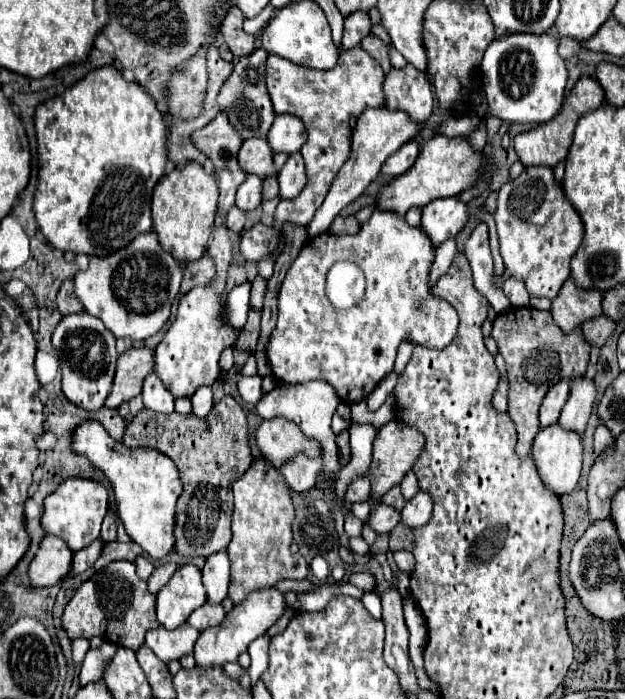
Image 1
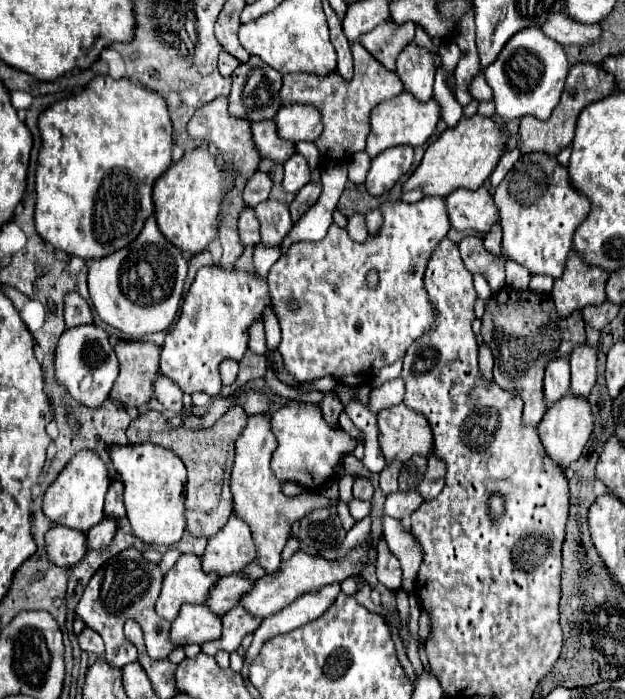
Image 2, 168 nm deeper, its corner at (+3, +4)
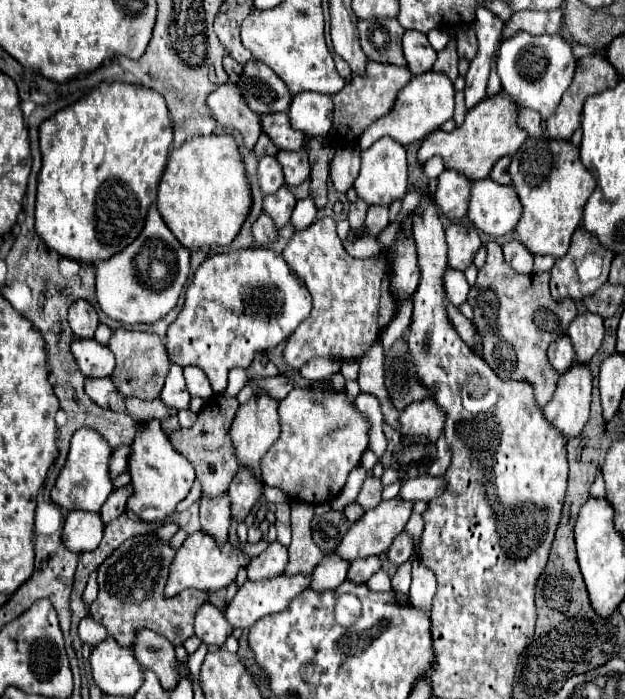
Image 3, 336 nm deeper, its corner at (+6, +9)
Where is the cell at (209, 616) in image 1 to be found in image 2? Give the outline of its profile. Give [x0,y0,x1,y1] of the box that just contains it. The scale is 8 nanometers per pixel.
[206,572,254,614]

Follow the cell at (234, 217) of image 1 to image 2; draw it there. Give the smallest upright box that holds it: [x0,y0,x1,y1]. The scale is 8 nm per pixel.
[238,208,260,246]

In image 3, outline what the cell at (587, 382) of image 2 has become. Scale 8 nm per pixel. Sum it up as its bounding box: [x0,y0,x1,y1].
[567,311,603,363]

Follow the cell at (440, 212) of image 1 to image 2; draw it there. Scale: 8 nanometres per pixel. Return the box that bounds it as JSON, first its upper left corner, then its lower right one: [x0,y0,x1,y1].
[444,188,498,234]

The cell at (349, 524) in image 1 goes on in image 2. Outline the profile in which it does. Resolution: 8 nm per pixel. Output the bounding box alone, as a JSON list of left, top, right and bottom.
[339,474,354,503]

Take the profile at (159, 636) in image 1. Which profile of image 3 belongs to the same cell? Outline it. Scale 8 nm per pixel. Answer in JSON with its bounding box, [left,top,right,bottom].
[195,603,233,647]

